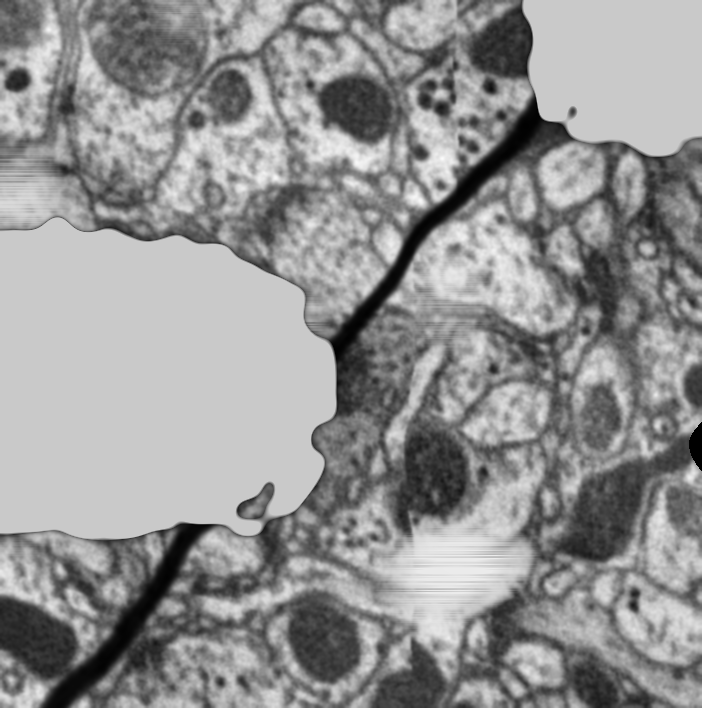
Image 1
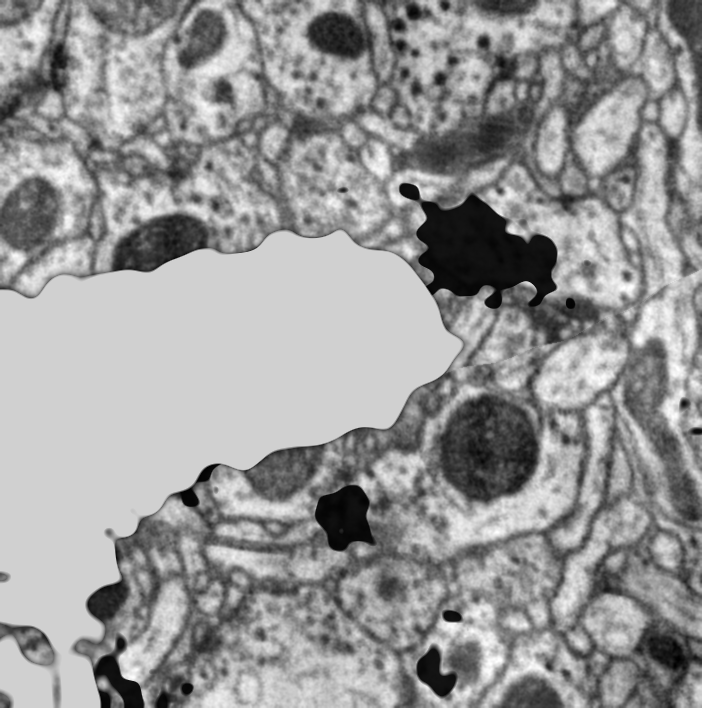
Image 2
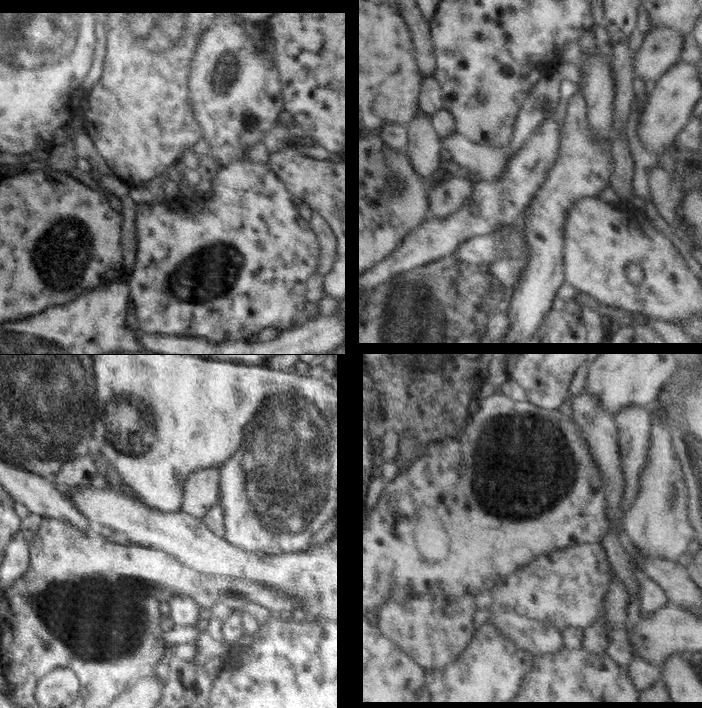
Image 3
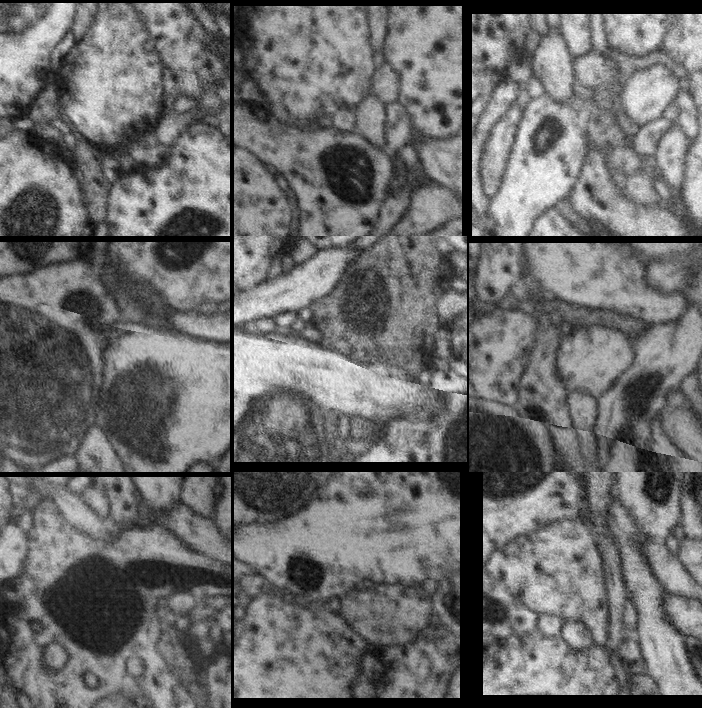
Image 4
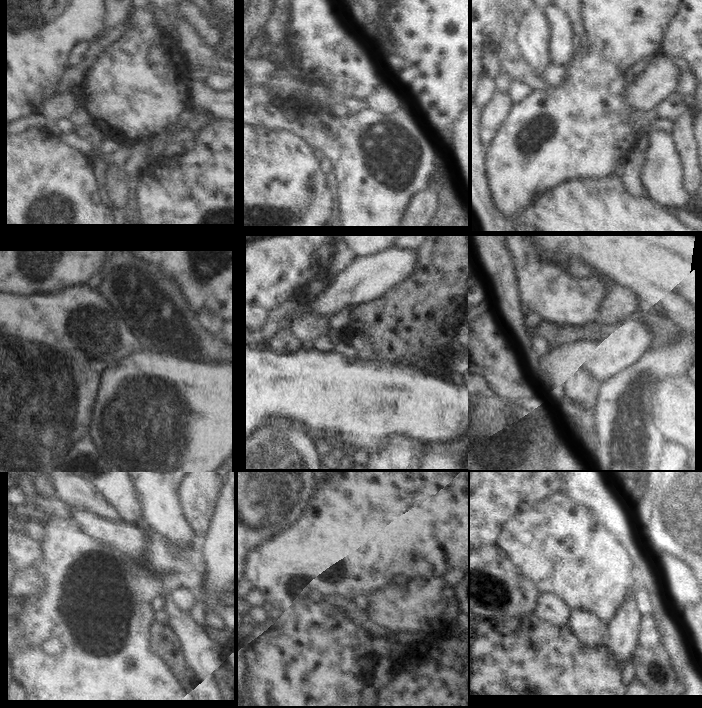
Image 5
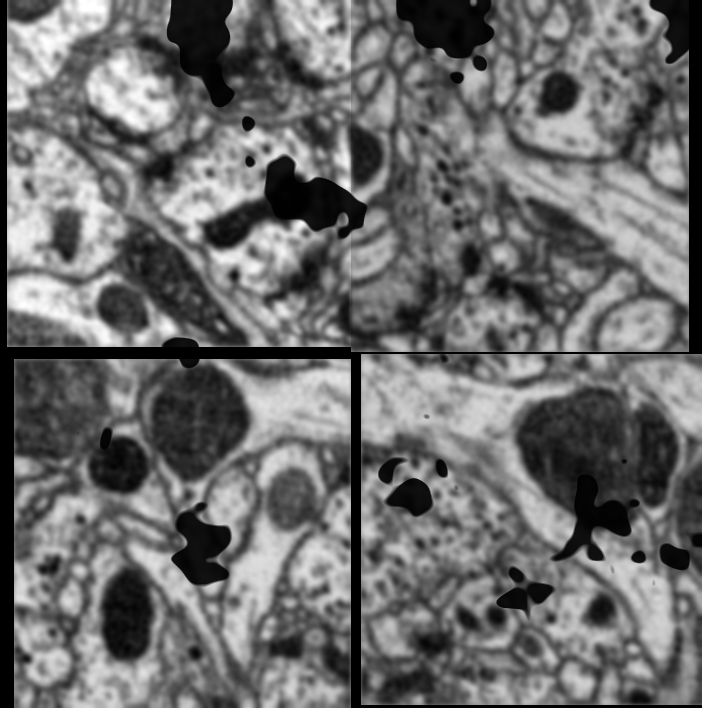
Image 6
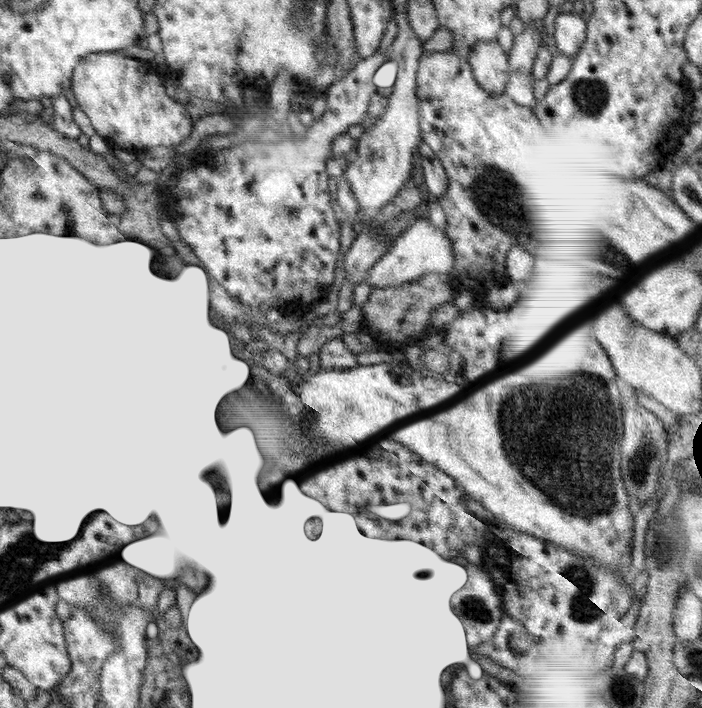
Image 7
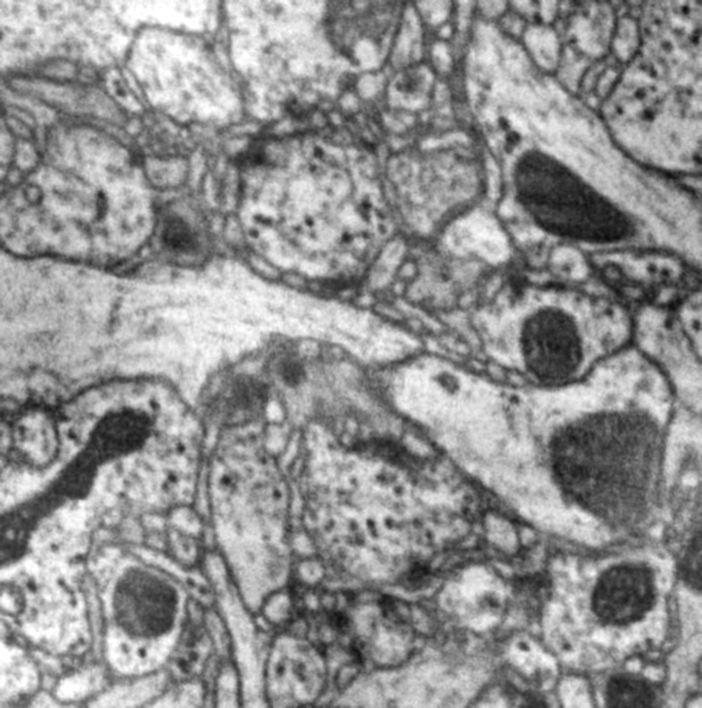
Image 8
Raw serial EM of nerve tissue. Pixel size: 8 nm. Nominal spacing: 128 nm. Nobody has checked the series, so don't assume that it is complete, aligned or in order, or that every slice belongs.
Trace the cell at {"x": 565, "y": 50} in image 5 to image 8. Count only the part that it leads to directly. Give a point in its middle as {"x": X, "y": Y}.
{"x": 625, "y": 44}

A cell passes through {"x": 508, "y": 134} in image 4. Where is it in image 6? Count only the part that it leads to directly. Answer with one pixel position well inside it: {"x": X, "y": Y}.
{"x": 506, "y": 79}

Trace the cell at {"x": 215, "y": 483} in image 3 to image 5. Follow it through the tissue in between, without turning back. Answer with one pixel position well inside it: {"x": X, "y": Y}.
{"x": 200, "y": 490}

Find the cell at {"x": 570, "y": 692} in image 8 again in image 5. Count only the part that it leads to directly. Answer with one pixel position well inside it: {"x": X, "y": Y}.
{"x": 587, "y": 627}

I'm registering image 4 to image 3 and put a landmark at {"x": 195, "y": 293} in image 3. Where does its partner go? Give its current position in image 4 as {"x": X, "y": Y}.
{"x": 160, "y": 260}

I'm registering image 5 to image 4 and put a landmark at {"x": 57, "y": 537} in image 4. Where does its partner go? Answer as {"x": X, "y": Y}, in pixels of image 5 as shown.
{"x": 48, "y": 532}

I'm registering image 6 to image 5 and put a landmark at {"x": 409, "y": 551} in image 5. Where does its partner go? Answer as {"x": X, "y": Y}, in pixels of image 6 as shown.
{"x": 401, "y": 573}

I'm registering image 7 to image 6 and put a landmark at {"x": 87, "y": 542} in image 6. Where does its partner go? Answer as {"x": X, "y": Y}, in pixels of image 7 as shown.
{"x": 83, "y": 555}

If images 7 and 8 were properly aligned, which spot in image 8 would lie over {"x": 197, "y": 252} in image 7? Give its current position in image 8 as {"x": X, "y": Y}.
{"x": 240, "y": 227}

